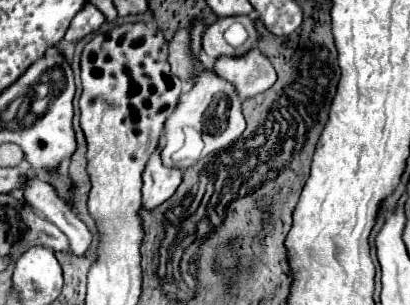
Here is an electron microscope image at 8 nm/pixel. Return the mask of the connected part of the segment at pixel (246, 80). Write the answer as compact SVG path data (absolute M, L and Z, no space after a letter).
M253 47L249 55L241 55L241 57L223 55L221 59L215 61L213 71L219 77L231 81L237 93L241 95L241 99L255 97L267 91L277 81L273 65L257 47Z

